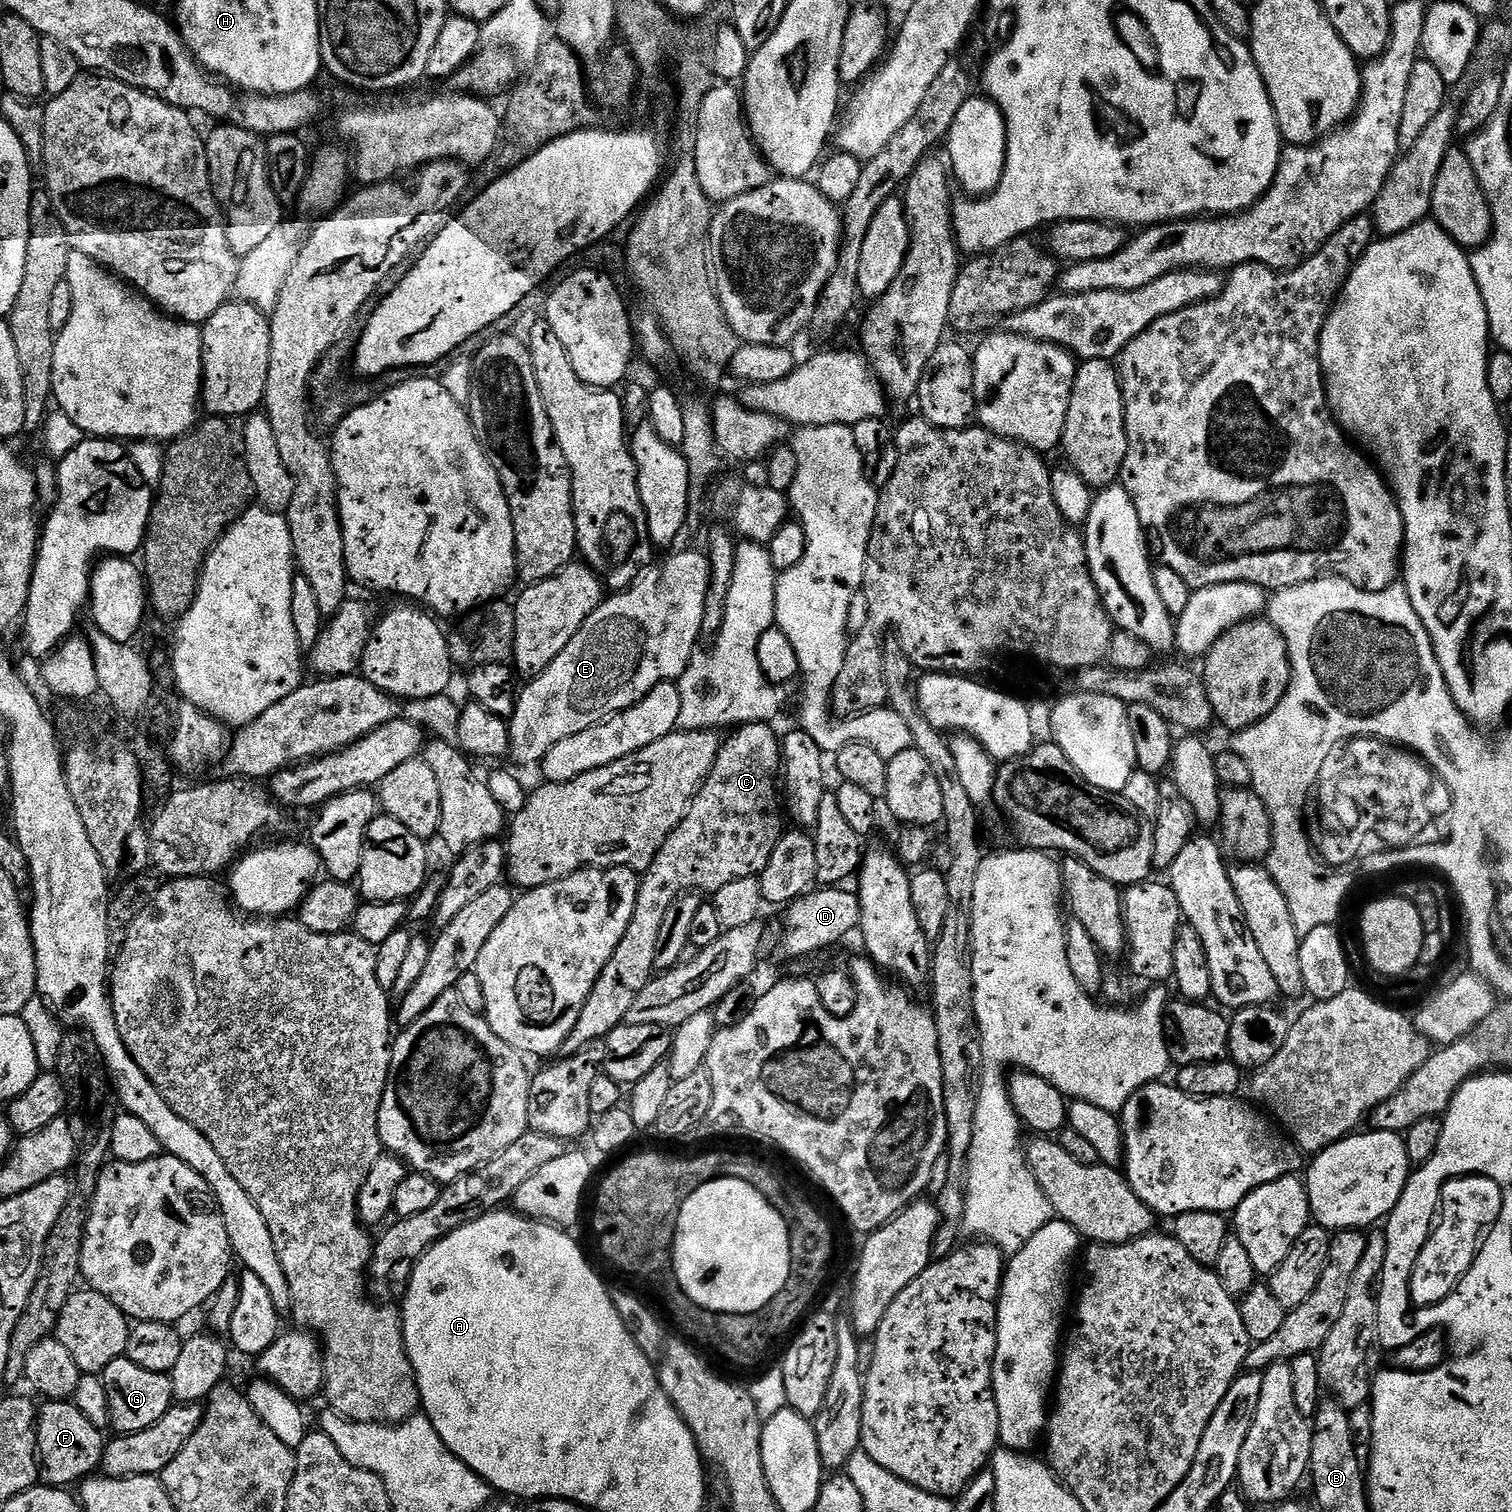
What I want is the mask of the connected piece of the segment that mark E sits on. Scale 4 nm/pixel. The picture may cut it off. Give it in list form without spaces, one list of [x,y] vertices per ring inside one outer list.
[[[673,551],[665,564],[657,563],[647,569],[640,579],[623,592],[609,595],[586,618],[582,630],[570,638],[566,650],[546,666],[542,674],[531,677],[525,688],[519,689],[516,709],[508,726],[508,756],[520,764],[539,765],[544,755],[562,738],[570,738],[590,726],[607,720],[615,712],[634,706],[654,686],[679,681],[692,660],[702,637],[702,618],[706,610],[706,590],[710,588],[707,555],[700,552]]]

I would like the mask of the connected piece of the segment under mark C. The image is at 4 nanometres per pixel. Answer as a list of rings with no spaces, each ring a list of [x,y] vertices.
[[[771,723],[741,724],[731,733],[733,736],[730,737],[729,740],[725,739],[723,743],[721,743],[720,749],[718,750],[718,758],[714,762],[710,774],[704,780],[704,785],[701,786],[698,790],[698,794],[692,799],[692,805],[688,807],[688,812],[684,815],[684,821],[682,821],[670,834],[670,838],[666,838],[662,850],[658,850],[654,862],[639,877],[640,889],[638,890],[638,898],[636,899],[636,905],[634,906],[634,914],[630,918],[630,926],[626,926],[626,934],[622,934],[622,942],[618,942],[618,950],[614,950],[610,962],[606,962],[606,966],[602,970],[598,982],[594,982],[594,990],[590,994],[586,1006],[582,1006],[582,1014],[578,1014],[578,1022],[574,1022],[574,1030],[570,1030],[570,1034],[566,1038],[566,1042],[562,1049],[564,1056],[578,1054],[583,1048],[590,1046],[590,1042],[598,1042],[599,1040],[604,1041],[610,1034],[610,1030],[614,1030],[619,1024],[627,1021],[628,1015],[630,1014],[630,1006],[634,1006],[638,994],[642,994],[642,990],[646,990],[646,986],[652,981],[652,977],[656,972],[656,967],[654,966],[654,953],[656,953],[658,947],[658,930],[662,930],[662,918],[666,918],[666,910],[670,910],[670,902],[674,902],[682,895],[695,892],[700,894],[705,894],[704,892],[714,894],[718,890],[722,890],[722,886],[726,886],[730,882],[738,882],[738,878],[750,878],[751,876],[759,877],[760,872],[766,866],[766,862],[770,862],[770,854],[774,854],[774,846],[778,846],[781,835],[786,828],[786,825],[784,825],[785,817],[782,815],[782,769],[780,767],[781,737],[778,735],[778,732],[776,736],[776,732],[772,727],[773,725]]]

